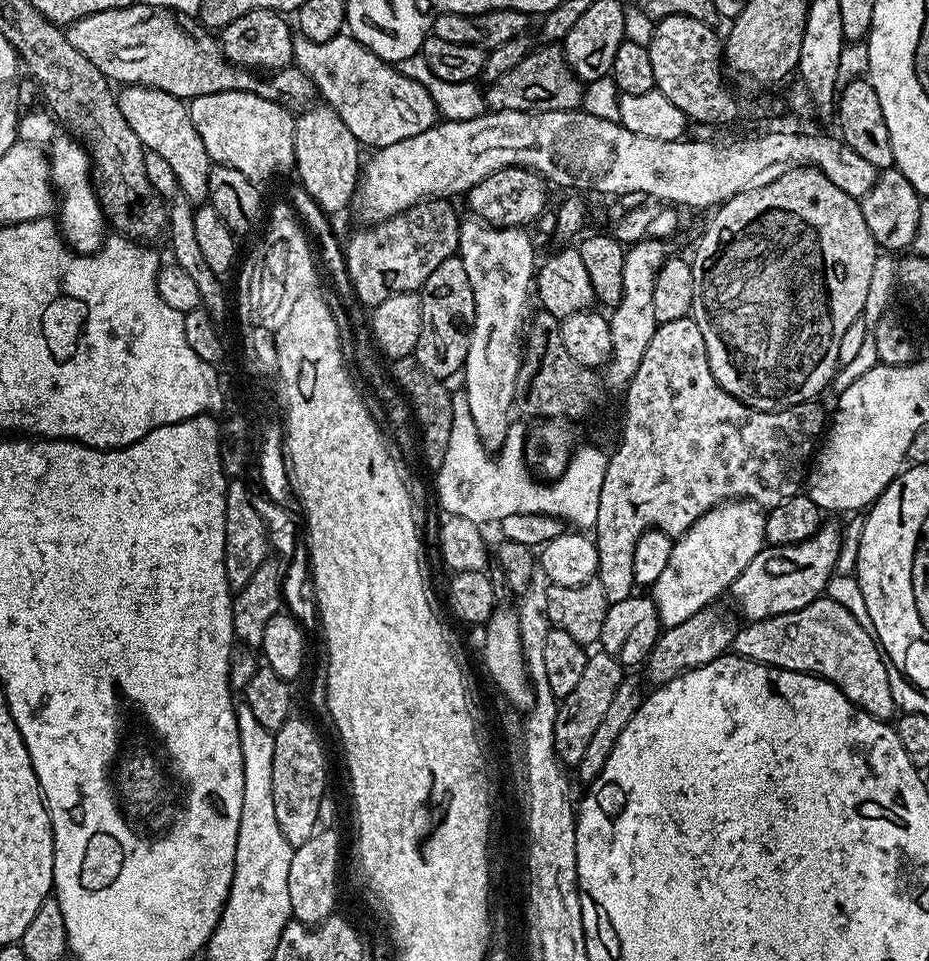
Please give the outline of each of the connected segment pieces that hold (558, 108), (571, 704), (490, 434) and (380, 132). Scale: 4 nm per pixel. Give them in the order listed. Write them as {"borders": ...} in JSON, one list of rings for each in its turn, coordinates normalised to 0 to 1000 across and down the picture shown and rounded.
{"borders":[[[[587,45],[574,49],[553,73],[540,77],[536,85],[524,88],[520,98],[522,109],[532,117],[615,117],[628,109],[630,95],[630,88],[609,65],[606,49],[602,45]]],[[[648,676],[638,677],[631,689],[631,697],[626,697],[626,706],[600,732],[598,746],[596,747],[596,780],[603,794],[608,797],[618,797],[626,793],[626,784],[631,775],[642,761],[643,755],[648,752],[648,746],[657,736],[657,729],[665,714],[671,710],[674,702],[673,692],[667,691],[660,683]]],[[[511,227],[501,228],[495,235],[493,265],[502,277],[502,286],[506,288],[506,298],[510,302],[510,335],[506,360],[502,364],[502,377],[497,384],[497,407],[502,418],[506,418],[506,432],[510,435],[515,456],[519,456],[519,464],[526,472],[537,471],[538,465],[545,460],[547,443],[552,436],[551,429],[553,430],[555,419],[555,399],[562,369],[562,342],[565,340],[566,326],[569,324],[568,304],[571,308],[571,301],[579,282],[577,258],[566,242],[564,237],[532,237],[529,233],[522,233],[521,230]]],[[[378,35],[361,37],[355,44],[334,44],[334,40],[320,36],[314,43],[314,60],[318,70],[334,80],[348,107],[362,116],[393,155],[424,152],[424,148],[446,144],[471,127],[469,107],[459,89],[437,81],[429,70],[404,58]]]]}

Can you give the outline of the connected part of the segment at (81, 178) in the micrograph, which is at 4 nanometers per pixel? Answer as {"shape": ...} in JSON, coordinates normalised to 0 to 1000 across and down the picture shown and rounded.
{"shape":[[[76,140],[60,142],[54,154],[54,182],[64,201],[62,236],[69,247],[69,253],[79,262],[88,266],[98,266],[110,257],[114,249],[114,226],[103,206],[103,197],[97,178],[97,163],[85,145]]]}

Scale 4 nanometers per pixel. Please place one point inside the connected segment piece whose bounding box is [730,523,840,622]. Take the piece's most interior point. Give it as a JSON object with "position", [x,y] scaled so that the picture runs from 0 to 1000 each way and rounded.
{"position":[842,600]}

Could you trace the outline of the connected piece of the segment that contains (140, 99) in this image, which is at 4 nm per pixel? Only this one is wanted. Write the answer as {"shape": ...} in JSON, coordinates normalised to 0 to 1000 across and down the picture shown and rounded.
{"shape":[[[139,87],[127,96],[127,110],[140,127],[140,135],[152,144],[157,144],[158,157],[174,160],[180,171],[187,177],[192,185],[195,203],[214,214],[224,206],[226,198],[226,181],[229,177],[226,160],[222,160],[222,151],[213,135],[209,135],[209,127],[203,109],[187,98],[179,98],[174,94],[166,94],[157,89]]]}

